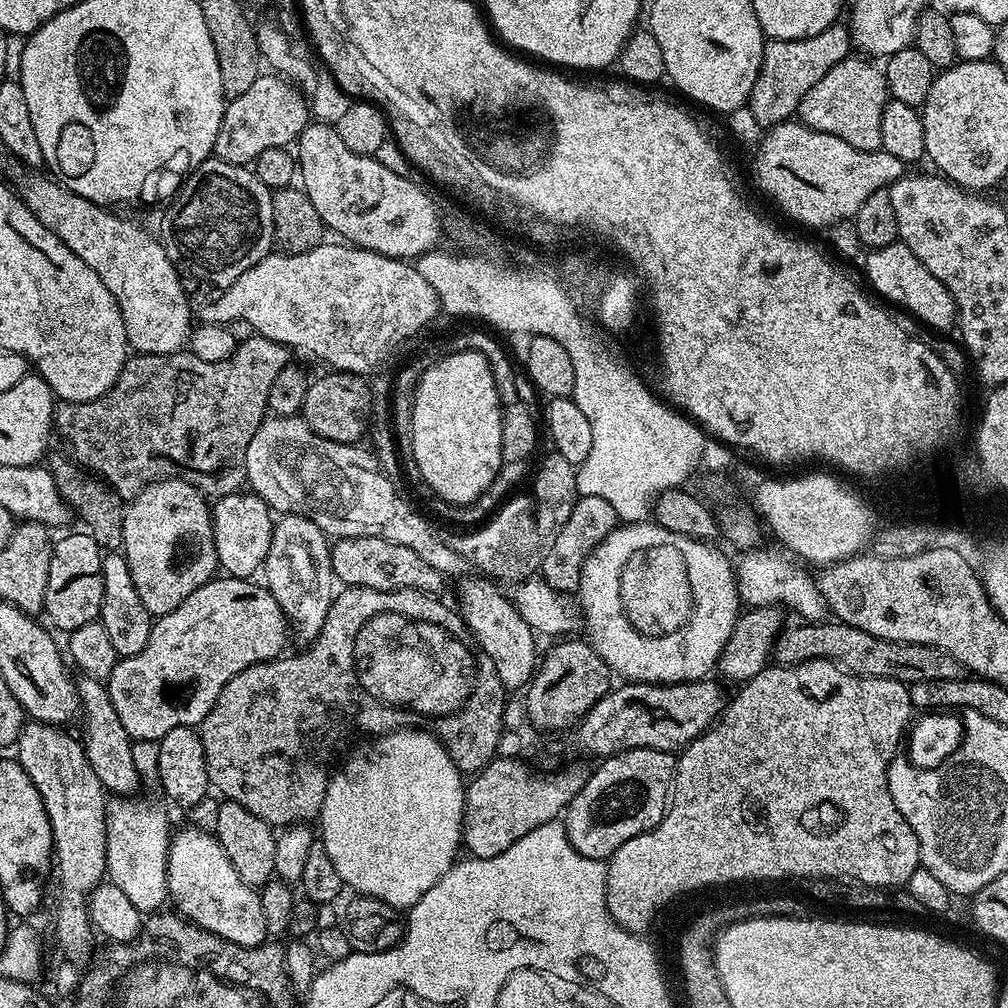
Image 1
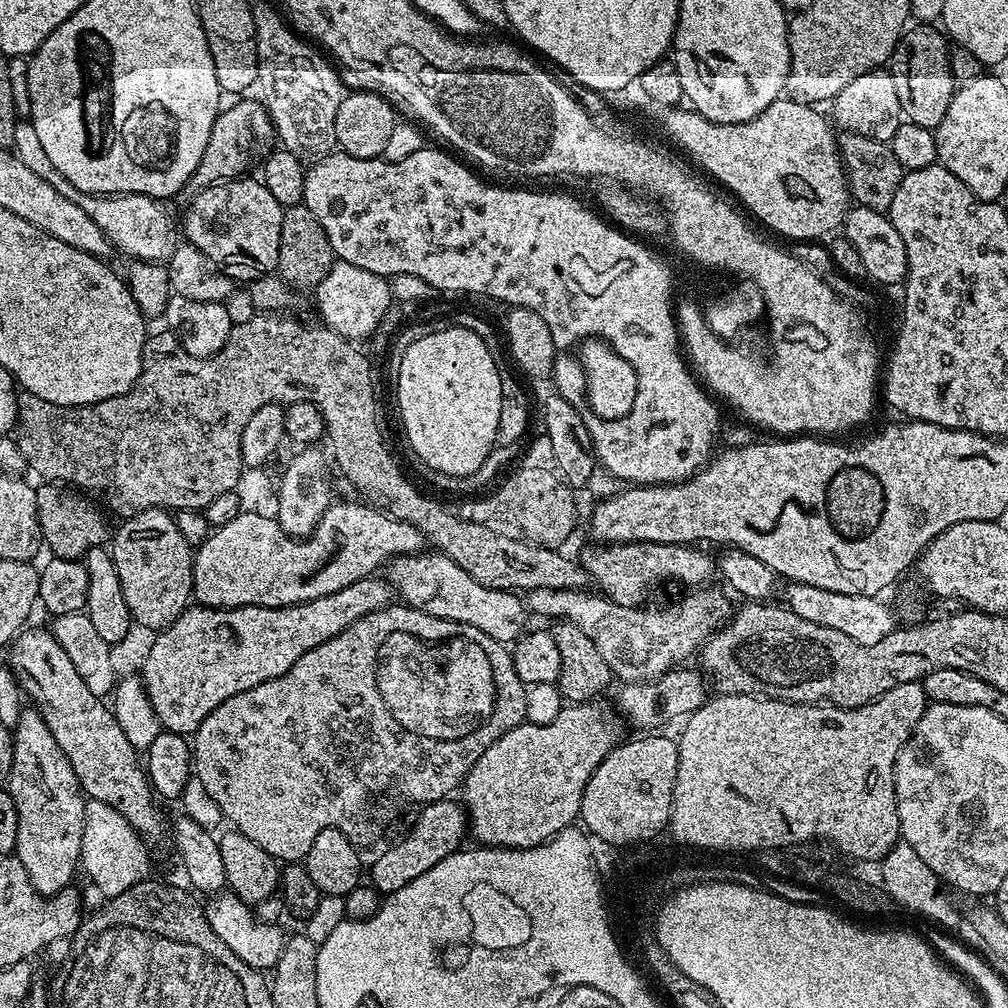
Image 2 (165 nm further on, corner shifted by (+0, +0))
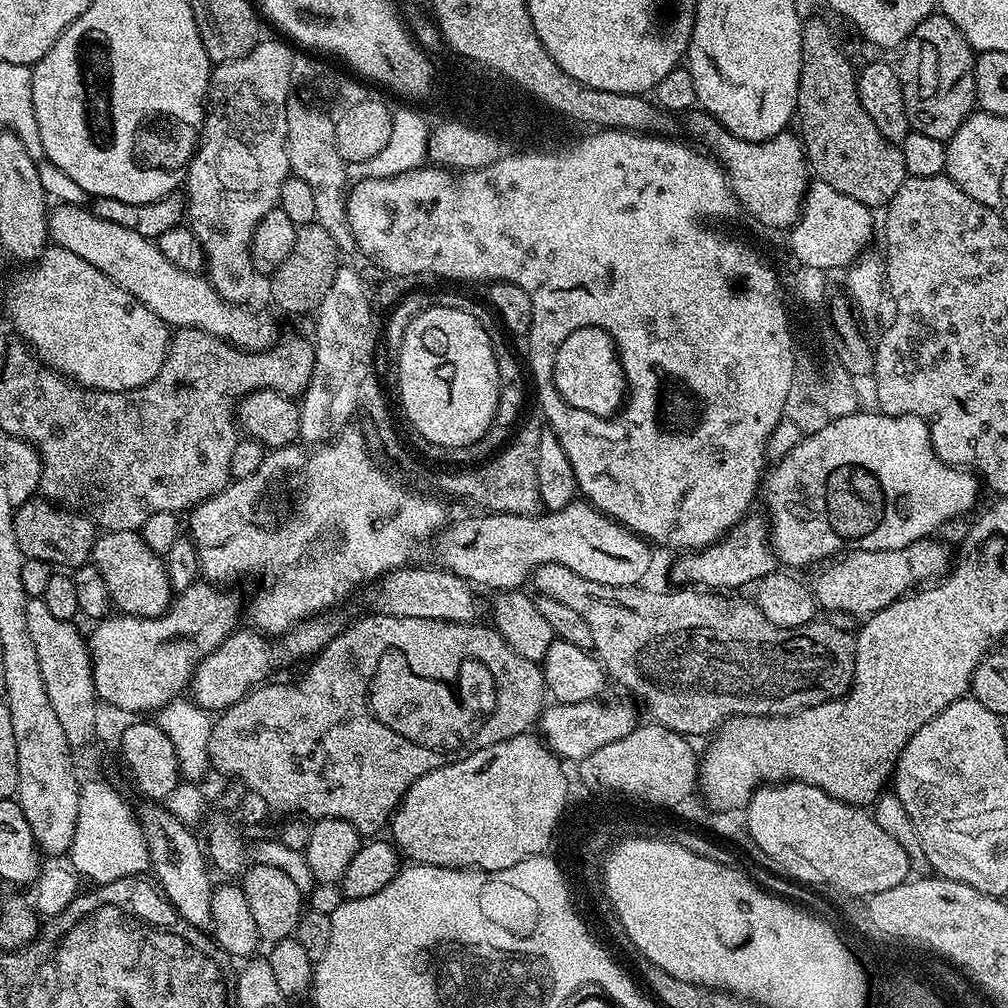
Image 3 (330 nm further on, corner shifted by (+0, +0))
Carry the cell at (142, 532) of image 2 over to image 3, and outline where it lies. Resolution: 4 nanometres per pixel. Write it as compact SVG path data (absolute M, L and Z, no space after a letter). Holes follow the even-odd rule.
M101 531L96 538L96 545L92 551L91 563L96 565L98 574L102 574L106 581L109 601L116 604L121 613L126 616L141 616L155 618L168 611L173 599L174 591L171 586L165 561L139 534L134 532Z

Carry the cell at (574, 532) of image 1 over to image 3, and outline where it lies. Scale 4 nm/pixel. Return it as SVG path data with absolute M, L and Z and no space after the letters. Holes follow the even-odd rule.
M749 514L745 516L744 519L741 520L740 523L737 524L736 527L733 528L731 532L728 533L728 535L720 539L720 541L718 541L717 544L711 544L708 548L700 549L699 552L681 555L677 560L680 560L680 561L678 561L677 564L674 565L672 568L672 576L674 579L684 580L680 582L687 582L689 585L692 585L692 586L711 586L713 589L716 589L716 590L728 590L724 588L740 588L743 586L743 584L749 584L749 586L755 585L757 582L759 582L762 579L763 576L765 576L766 574L770 574L771 572L777 571L777 568L778 568L776 553L772 551L772 546L770 543L769 525L766 523L765 517L763 515L755 516L755 514Z

